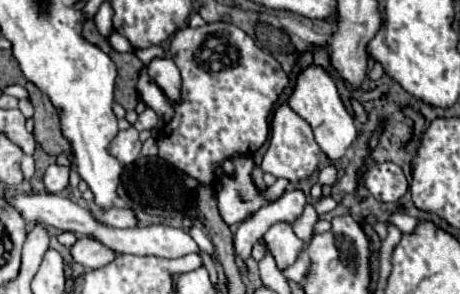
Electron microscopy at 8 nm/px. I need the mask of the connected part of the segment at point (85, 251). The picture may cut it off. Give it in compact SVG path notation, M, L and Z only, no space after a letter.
M80 237L74 243L74 247L70 247L70 255L72 255L72 261L80 263L86 269L104 267L116 257L116 253L112 249L104 247L100 241L96 241L92 237Z

